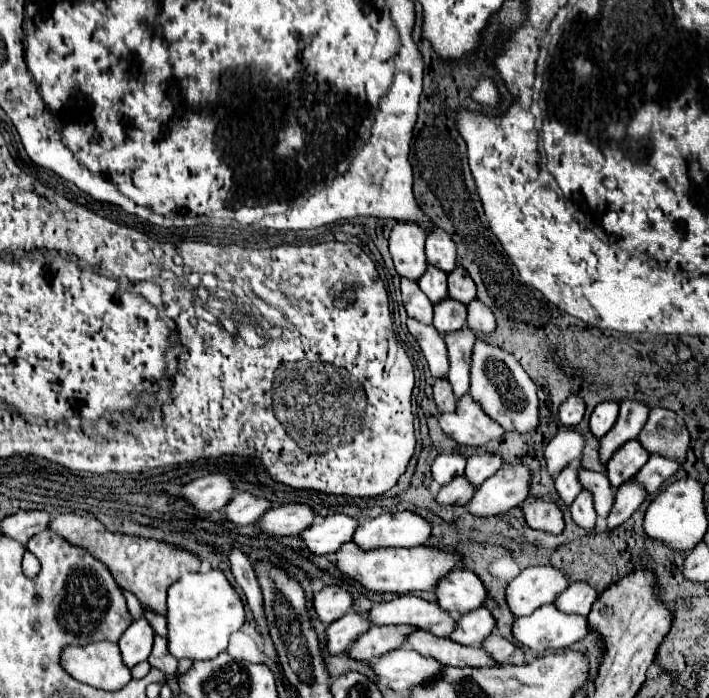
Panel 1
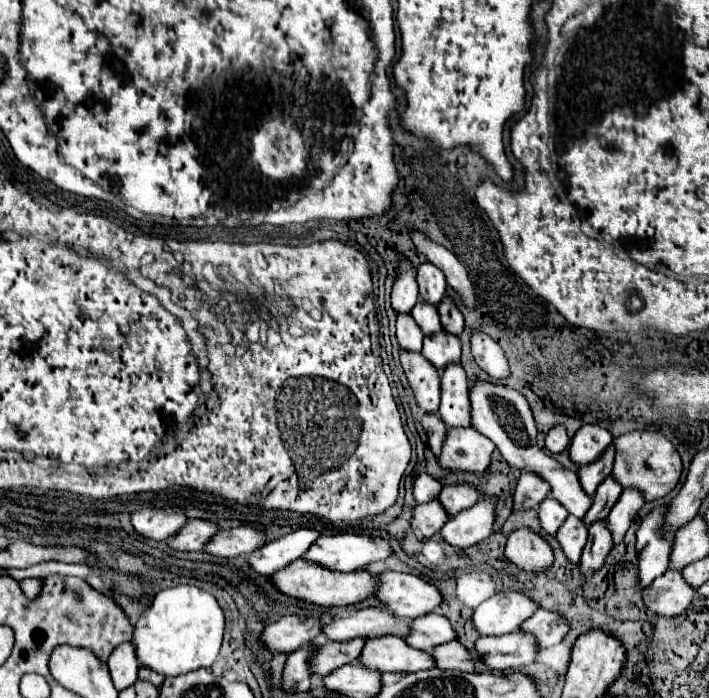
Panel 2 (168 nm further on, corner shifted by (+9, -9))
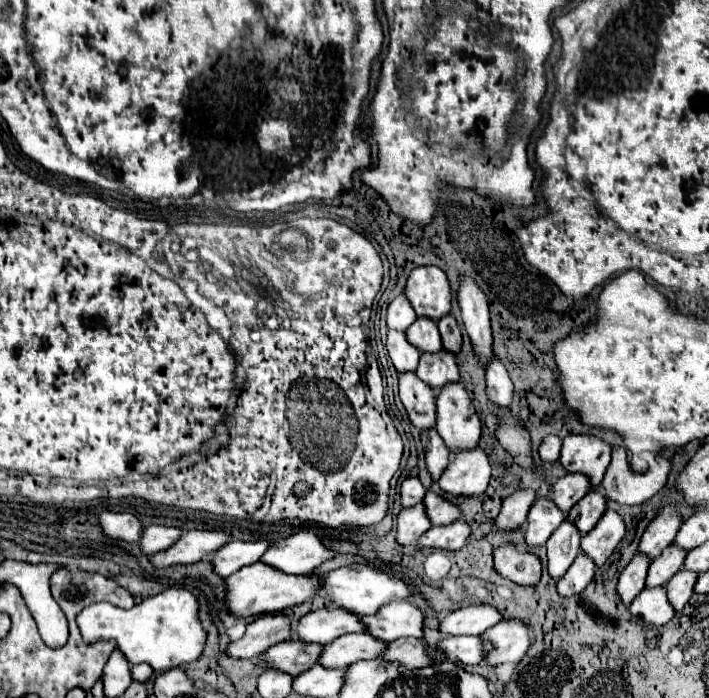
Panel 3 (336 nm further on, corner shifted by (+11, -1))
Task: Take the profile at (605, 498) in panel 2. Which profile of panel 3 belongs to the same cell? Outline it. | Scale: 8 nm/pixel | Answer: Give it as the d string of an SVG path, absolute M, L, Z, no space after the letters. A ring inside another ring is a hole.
M600 488L590 490L566 516L568 522L576 524L576 528L580 530L580 534L588 534L588 530L592 530L600 516L606 512L606 498L600 492Z

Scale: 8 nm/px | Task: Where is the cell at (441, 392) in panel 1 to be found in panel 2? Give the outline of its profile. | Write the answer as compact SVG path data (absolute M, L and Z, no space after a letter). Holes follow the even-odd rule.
M428 412L422 414L420 422L422 422L422 426L428 434L430 450L438 456L440 448L442 448L442 442L444 442L444 436L446 436L446 424L442 422L442 418L438 414L428 414Z

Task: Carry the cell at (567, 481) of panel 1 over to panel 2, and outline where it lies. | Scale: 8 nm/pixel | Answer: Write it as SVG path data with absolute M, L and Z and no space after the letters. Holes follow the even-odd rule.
M548 496L548 498L540 504L540 508L538 508L538 516L540 516L540 524L542 524L542 528L546 530L546 534L554 536L556 530L560 528L560 524L566 520L568 512L566 512L566 508L564 508L560 502L556 502L554 498Z

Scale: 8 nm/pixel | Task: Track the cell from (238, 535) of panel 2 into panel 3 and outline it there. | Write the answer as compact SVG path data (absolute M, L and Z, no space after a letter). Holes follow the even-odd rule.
M190 530L184 532L168 550L156 552L150 558L154 568L168 568L172 564L192 564L204 560L204 556L214 554L224 542L230 542L230 536L224 532L210 530Z

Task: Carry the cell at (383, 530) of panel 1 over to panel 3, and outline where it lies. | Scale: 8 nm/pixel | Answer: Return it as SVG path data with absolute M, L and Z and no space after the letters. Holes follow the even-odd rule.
M302 530L284 540L274 542L260 558L266 566L272 566L284 574L304 574L318 564L334 558L332 550L326 550L316 534Z

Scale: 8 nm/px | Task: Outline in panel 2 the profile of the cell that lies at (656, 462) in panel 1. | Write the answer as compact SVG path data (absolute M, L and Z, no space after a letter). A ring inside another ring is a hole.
M634 488L634 490L624 490L624 492L620 494L620 500L614 504L614 508L610 510L610 514L608 514L608 518L606 518L606 520L608 520L608 526L610 526L610 532L614 534L614 544L622 542L622 538L624 538L624 534L626 534L626 530L628 530L632 518L634 518L634 514L636 514L644 504L646 504L644 494L642 494L642 490L638 490L638 488Z

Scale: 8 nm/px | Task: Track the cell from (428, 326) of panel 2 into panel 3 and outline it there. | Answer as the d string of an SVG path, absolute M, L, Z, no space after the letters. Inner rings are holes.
M414 322L408 332L406 332L406 340L416 346L420 352L440 352L442 350L442 340L438 334L438 326L434 322Z

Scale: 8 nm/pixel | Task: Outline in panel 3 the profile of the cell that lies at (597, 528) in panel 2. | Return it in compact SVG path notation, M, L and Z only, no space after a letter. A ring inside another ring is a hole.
M578 554L578 558L574 560L574 564L568 568L568 572L564 574L564 578L558 580L556 590L562 598L570 598L570 596L578 596L588 582L594 576L594 566L590 558L584 558L584 554Z

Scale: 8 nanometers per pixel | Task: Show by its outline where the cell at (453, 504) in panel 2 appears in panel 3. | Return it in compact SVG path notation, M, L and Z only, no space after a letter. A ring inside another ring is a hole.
M426 492L424 508L426 508L428 520L432 522L432 526L446 526L460 518L460 510L456 510L454 504L450 504L448 500L442 500L434 492Z

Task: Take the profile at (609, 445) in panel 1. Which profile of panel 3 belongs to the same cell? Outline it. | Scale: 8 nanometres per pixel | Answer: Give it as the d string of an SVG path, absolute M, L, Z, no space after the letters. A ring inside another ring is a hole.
M566 474L564 478L554 482L552 500L564 514L568 514L570 508L588 492L588 478L584 478L584 474Z

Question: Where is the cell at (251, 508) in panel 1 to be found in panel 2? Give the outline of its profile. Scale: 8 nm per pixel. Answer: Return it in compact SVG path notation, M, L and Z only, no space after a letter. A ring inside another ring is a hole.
M194 518L174 536L172 548L176 548L176 550L202 550L218 530L220 528L214 520Z

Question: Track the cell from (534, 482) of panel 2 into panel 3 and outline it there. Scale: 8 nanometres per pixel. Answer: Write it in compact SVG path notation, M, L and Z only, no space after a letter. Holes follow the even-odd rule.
M518 490L516 494L508 496L496 518L496 530L500 530L500 532L520 530L526 522L528 510L534 504L534 500L536 500L536 496L532 490Z

